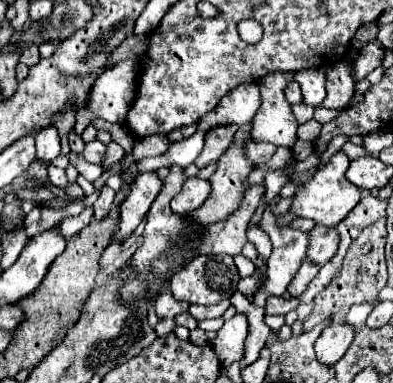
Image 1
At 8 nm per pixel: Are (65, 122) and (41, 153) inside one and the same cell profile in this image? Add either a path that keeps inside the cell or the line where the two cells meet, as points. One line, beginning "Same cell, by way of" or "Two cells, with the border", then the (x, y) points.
Two cells, with the border (54, 126), (59, 131), (61, 141), (61, 154)

